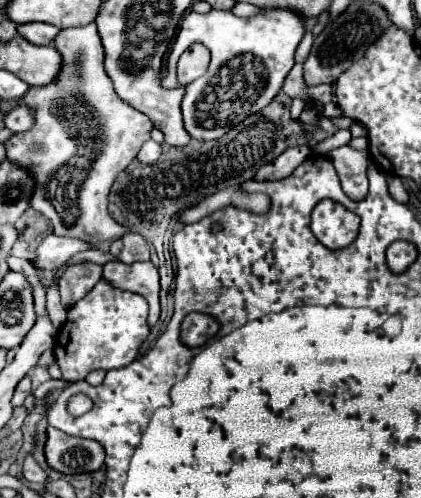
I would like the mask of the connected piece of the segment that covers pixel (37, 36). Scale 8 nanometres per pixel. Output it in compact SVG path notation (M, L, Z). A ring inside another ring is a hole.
M29 22L29 24L17 26L17 34L27 38L27 42L31 42L31 44L51 44L51 40L55 38L57 32L59 32L59 28L55 28L51 24L41 24L41 22Z

